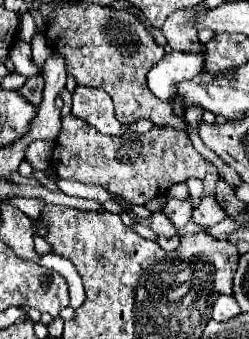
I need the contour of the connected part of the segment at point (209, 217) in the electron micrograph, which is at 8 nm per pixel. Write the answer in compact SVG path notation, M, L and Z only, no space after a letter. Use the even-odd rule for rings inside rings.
M213 195L201 197L199 207L195 207L195 211L193 211L193 221L199 223L199 225L203 225L203 229L207 229L207 227L223 221L225 217L227 217L225 211L219 207L219 203L217 203L217 199Z

